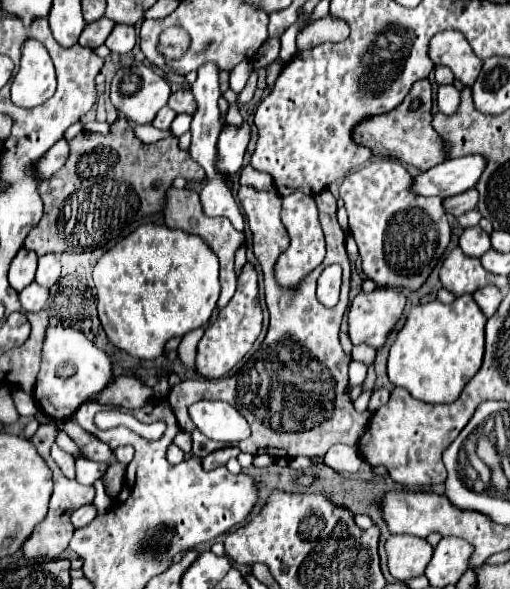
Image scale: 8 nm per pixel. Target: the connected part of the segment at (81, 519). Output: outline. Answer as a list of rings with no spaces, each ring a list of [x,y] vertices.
[[[86,504],[86,506],[78,508],[78,510],[72,514],[72,524],[74,524],[76,528],[80,528],[80,526],[90,524],[94,518],[96,518],[96,506],[94,506],[94,504]]]

